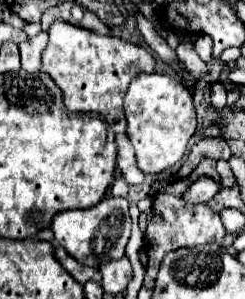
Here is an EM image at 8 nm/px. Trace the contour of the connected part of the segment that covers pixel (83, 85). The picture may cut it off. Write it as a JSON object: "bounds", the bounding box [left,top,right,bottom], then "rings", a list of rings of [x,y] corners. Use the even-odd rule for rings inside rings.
{"bounds":[42,21,154,127],"rings":[[[64,21],[52,23],[48,37],[48,47],[42,53],[42,71],[60,87],[68,111],[96,113],[112,127],[116,123],[126,123],[122,101],[128,85],[142,73],[154,73],[154,55],[144,47],[122,41],[120,37],[96,35]]]}

